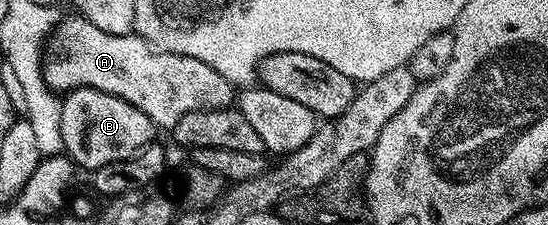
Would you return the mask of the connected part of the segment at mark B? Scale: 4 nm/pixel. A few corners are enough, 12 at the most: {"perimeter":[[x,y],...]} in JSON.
{"perimeter":[[99,89],[61,98],[65,156],[87,171],[155,140],[140,107]]}

